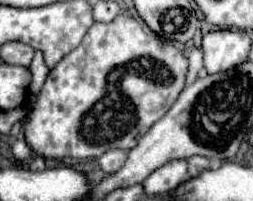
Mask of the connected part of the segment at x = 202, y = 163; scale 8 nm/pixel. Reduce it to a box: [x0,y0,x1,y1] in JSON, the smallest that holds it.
[187,157,209,177]

